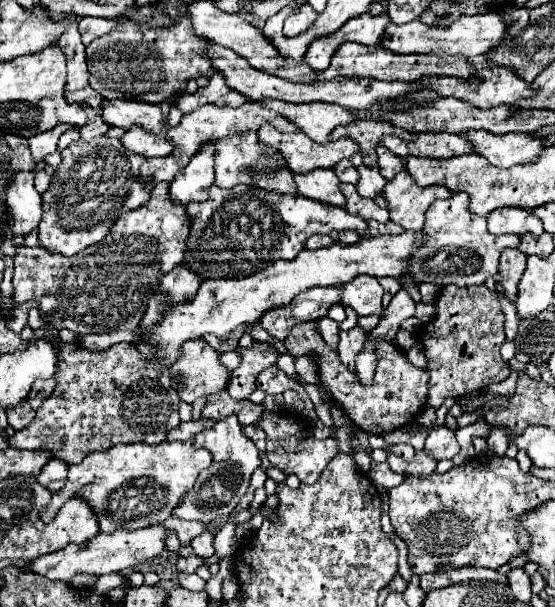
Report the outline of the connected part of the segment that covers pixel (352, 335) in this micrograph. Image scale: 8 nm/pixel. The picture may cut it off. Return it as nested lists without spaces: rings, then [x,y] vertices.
[[[353,327],[351,331],[343,331],[341,333],[341,341],[339,341],[337,355],[339,355],[341,363],[349,371],[355,371],[355,355],[363,349],[365,339],[367,339],[367,335],[359,327]]]

